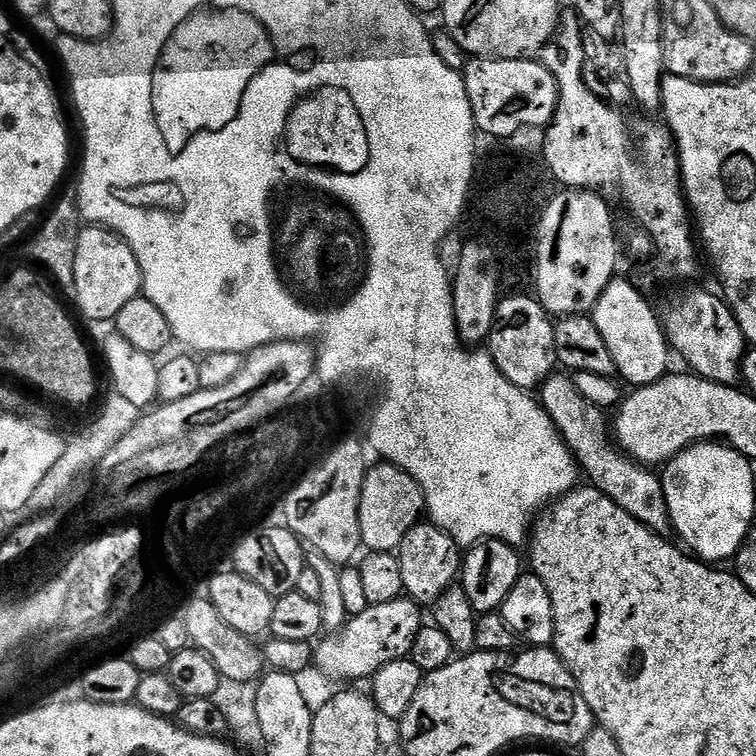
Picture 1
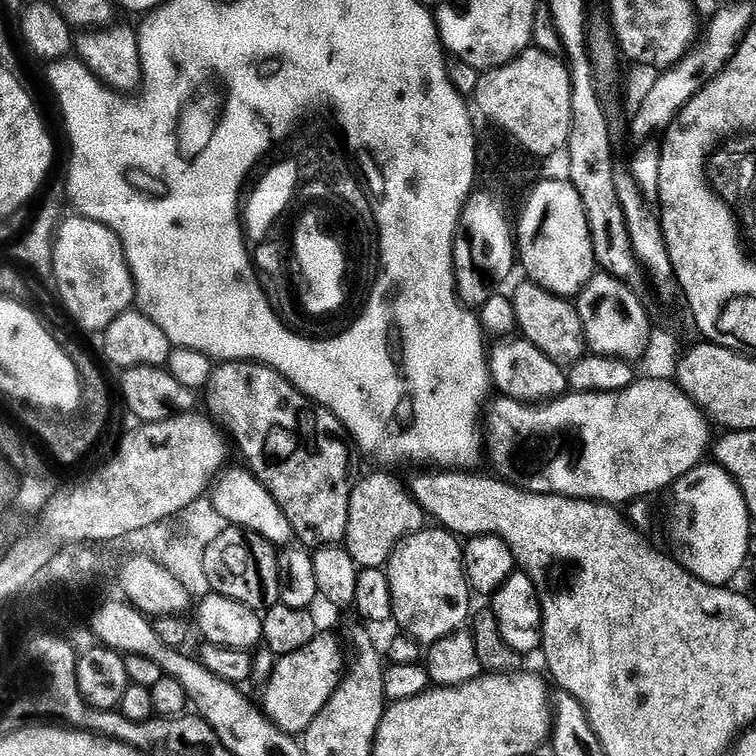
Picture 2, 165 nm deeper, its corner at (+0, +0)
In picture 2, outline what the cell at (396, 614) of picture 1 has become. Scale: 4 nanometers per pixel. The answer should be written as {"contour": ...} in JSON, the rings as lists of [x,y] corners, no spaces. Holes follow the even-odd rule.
{"contour":[[[318,634],[306,646],[283,653],[275,667],[267,673],[262,711],[283,731],[304,734],[314,718],[327,704],[336,685],[340,683],[346,666],[346,656],[340,653],[340,644],[332,636]]]}

